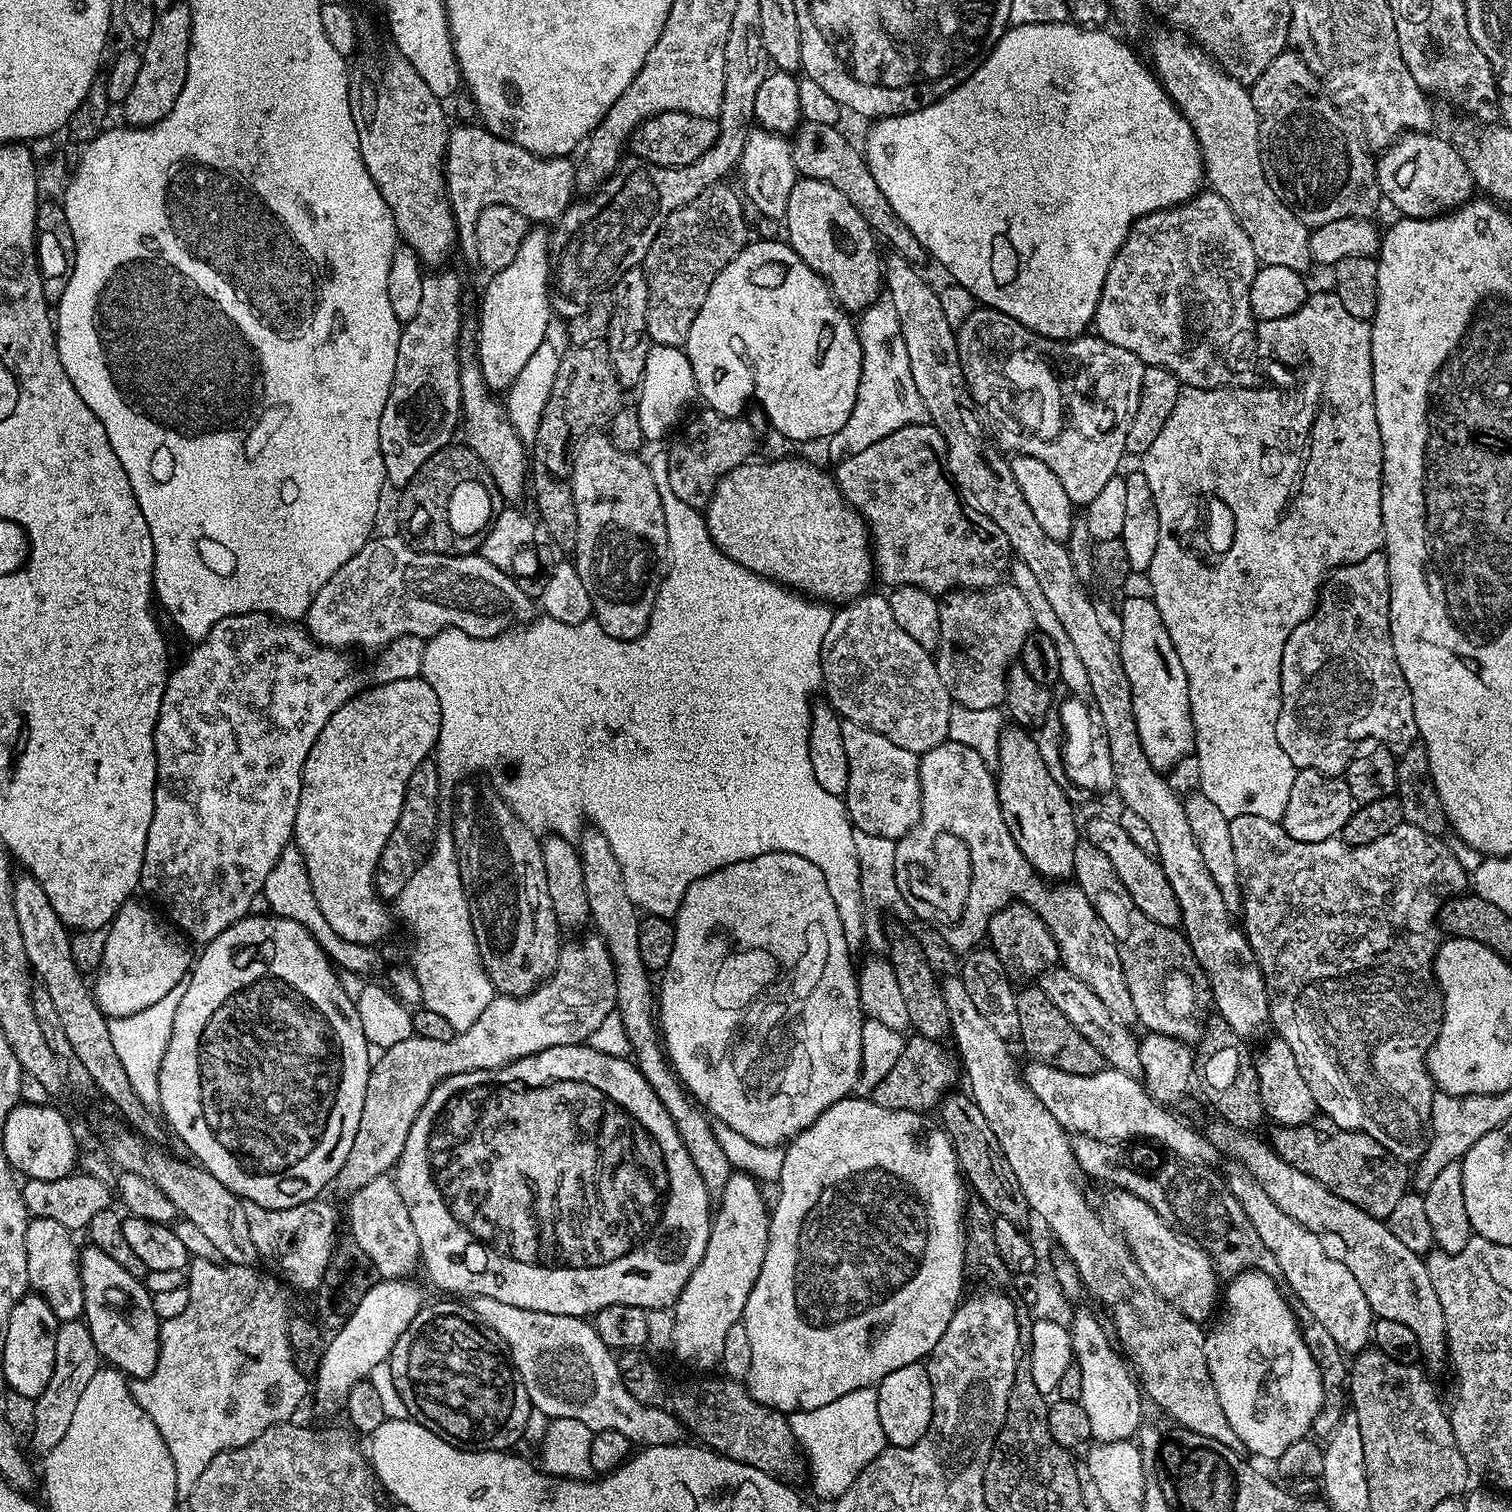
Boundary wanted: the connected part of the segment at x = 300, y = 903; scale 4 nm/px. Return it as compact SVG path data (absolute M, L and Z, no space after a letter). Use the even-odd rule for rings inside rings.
M289 846L282 850L278 862L274 862L274 870L270 870L270 874L266 877L263 891L269 903L271 915L290 918L290 922L296 922L298 926L302 926L316 939L318 946L327 954L328 959L343 971L363 978L368 976L368 960L364 957L365 945L346 942L346 938L342 938L342 934L335 932L330 922L326 922L322 910L318 910L318 898L314 898L310 876L306 874L306 862L299 848Z

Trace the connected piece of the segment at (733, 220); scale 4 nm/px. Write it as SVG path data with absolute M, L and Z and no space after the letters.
M721 182L719 184L715 184L714 186L710 186L706 190L702 190L702 194L698 194L698 198L694 198L694 202L690 202L686 206L682 206L678 210L674 210L674 214L670 214L670 218L666 218L666 222L662 226L662 230L658 233L658 235L654 238L654 242L650 242L650 250L646 250L646 258L643 262L643 270L644 277L646 278L646 282L648 283L648 305L646 306L646 330L648 331L648 337L652 339L653 344L661 344L662 346L674 346L675 348L684 348L688 342L688 335L690 334L690 326L694 326L694 318L698 318L698 310L702 310L702 302L706 302L706 294L710 294L710 286L714 286L714 278L718 278L718 274L724 267L726 267L735 256L737 256L741 250L743 250L744 245L749 243L750 235L748 236L748 224L744 221L744 208L745 205L742 203L741 197L738 195L736 197L736 192L732 188L727 188L727 183Z

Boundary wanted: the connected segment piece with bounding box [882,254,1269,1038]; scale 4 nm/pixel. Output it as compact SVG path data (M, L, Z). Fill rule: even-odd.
M897 254L890 256L889 260L887 257L882 268L882 284L886 289L887 299L892 300L894 310L898 310L898 322L902 326L902 342L906 342L906 354L910 358L910 374L914 374L914 386L918 386L918 394L922 394L922 402L926 402L929 421L946 442L948 474L952 478L952 483L967 499L969 496L976 503L975 511L989 516L994 526L998 526L998 530L1006 534L1008 547L1014 553L1015 559L1021 564L1030 566L1038 586L1042 586L1042 594L1046 594L1054 614L1058 614L1058 622L1062 622L1062 627L1066 629L1066 635L1071 639L1074 651L1078 653L1078 659L1086 665L1086 674L1090 677L1090 690L1094 694L1094 702L1098 702L1098 710L1106 726L1106 742L1110 742L1110 762L1114 762L1116 779L1114 792L1120 795L1121 802L1125 804L1123 807L1145 821L1154 833L1155 845L1158 846L1155 859L1160 861L1162 870L1170 882L1170 888L1178 898L1182 933L1189 942L1190 950L1193 951L1196 967L1206 977L1206 982L1208 978L1208 984L1212 987L1212 1000L1216 1003L1215 1011L1230 1026L1230 1030L1234 1030L1234 1034L1251 1038L1263 1024L1269 1023L1268 991L1264 985L1264 975L1243 927L1238 926L1237 921L1236 924L1232 921L1235 920L1233 913L1229 912L1226 902L1222 902L1222 893L1219 892L1218 886L1214 886L1214 878L1210 878L1210 870L1206 870L1206 862L1198 850L1198 842L1194 842L1194 830L1190 830L1190 821L1186 818L1181 793L1176 793L1164 781L1165 773L1150 766L1150 758L1146 758L1146 750L1142 750L1142 738L1138 738L1138 726L1134 722L1130 678L1126 678L1126 670L1122 666L1119 643L1114 639L1113 633L1111 636L1104 629L1104 624L1100 621L1091 598L1088 597L1086 584L1074 574L1074 566L1070 562L1070 554L1065 545L1059 540L1050 538L1050 534L1046 534L1046 530L1038 526L1030 506L1026 506L1026 498L1014 478L1011 463L1000 457L999 447L984 448L984 428L976 417L977 409L974 407L972 393L969 392L964 377L954 324L948 321L948 312L944 309L939 294L919 276L918 268L910 261L904 260Z

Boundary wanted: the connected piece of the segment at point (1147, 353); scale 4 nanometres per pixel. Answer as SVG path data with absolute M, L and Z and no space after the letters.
M1201 190L1187 200L1185 204L1176 204L1173 208L1163 208L1151 212L1132 223L1128 237L1122 242L1114 262L1110 262L1110 270L1106 274L1106 282L1102 286L1100 301L1096 307L1094 321L1095 335L1102 337L1114 346L1122 346L1122 350L1130 350L1146 366L1170 370L1181 385L1189 388L1222 388L1233 383L1232 380L1248 364L1248 355L1256 352L1257 319L1250 310L1250 286L1254 282L1254 274L1258 261L1254 254L1254 246L1250 246L1250 238L1242 230L1232 207L1218 193L1211 190Z

